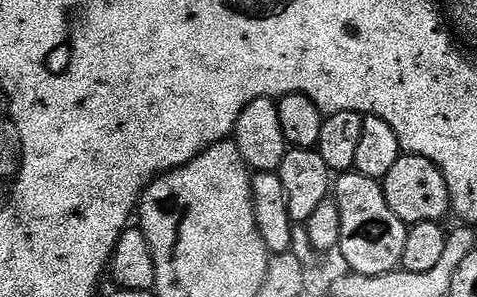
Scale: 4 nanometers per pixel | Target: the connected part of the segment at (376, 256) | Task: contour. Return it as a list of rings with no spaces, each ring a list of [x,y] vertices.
[[[355,170],[343,172],[336,177],[331,196],[339,206],[339,256],[349,263],[348,271],[358,276],[382,276],[398,271],[409,228],[399,218],[399,214],[387,206],[382,181],[367,178]]]

